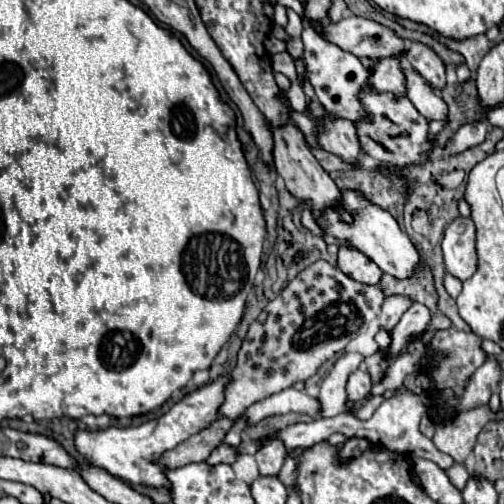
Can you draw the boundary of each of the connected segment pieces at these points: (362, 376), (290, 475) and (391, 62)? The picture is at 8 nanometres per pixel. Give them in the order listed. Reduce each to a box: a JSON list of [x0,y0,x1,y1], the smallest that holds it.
[[346,367,372,401],[279,455,298,487],[370,57,404,95]]

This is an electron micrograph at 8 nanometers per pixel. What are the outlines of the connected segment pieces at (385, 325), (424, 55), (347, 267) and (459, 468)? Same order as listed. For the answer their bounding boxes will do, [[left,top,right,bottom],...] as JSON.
[[380,295,412,329],[404,41,446,89],[338,245,382,285],[446,463,470,489]]

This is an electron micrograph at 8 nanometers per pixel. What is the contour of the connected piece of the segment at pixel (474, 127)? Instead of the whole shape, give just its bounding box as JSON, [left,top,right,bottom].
[450,121,488,155]

